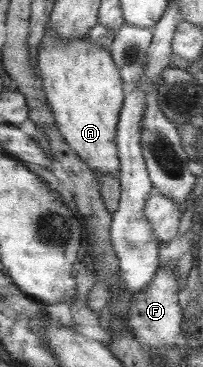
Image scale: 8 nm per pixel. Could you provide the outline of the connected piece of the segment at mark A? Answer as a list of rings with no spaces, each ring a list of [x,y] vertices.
[[[45,27],[38,50],[36,50],[36,70],[38,77],[42,81],[42,94],[44,94],[45,104],[50,109],[54,126],[58,130],[59,136],[71,149],[78,159],[86,164],[99,181],[101,177],[117,177],[119,170],[119,159],[114,143],[117,120],[120,108],[125,97],[122,92],[121,78],[118,69],[114,66],[113,60],[107,49],[101,45],[94,45],[87,40],[87,35],[82,37],[67,38],[61,41],[55,33]]]

